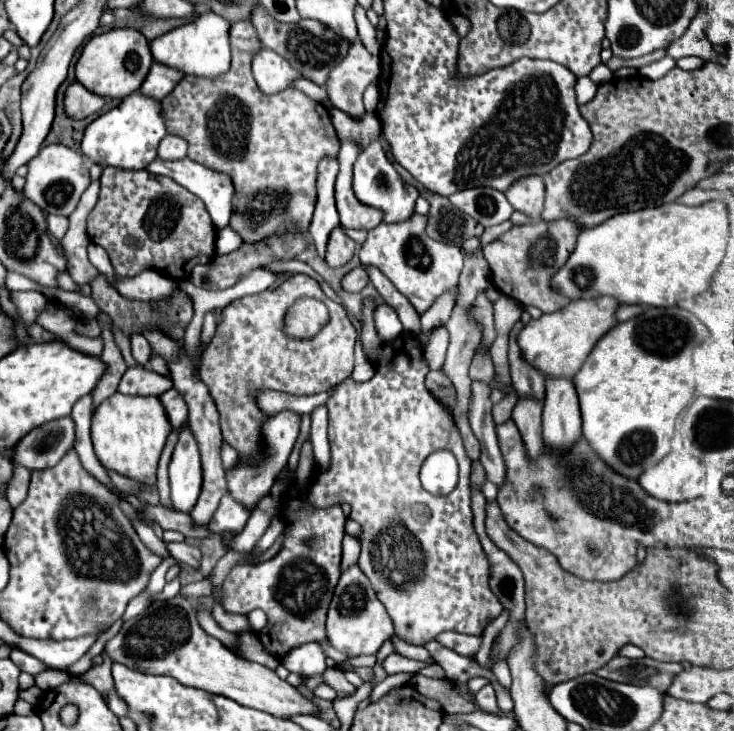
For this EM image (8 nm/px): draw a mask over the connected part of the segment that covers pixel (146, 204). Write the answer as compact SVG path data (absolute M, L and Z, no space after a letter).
M104 167L100 177L100 199L96 207L88 215L88 239L94 245L100 245L106 249L116 275L120 277L134 277L146 269L154 269L164 273L166 277L186 281L190 277L192 267L206 265L214 257L214 239L216 229L212 225L212 219L208 217L208 211L204 203L188 193L182 185L176 185L170 177L158 177L146 173L146 169L130 171L130 169L118 169L118 167Z

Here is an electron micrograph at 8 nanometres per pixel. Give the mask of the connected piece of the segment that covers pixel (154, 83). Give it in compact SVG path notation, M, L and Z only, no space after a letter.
M152 63L148 77L144 79L140 91L144 95L156 97L156 99L164 99L184 77L184 73L180 69L162 65L162 63Z

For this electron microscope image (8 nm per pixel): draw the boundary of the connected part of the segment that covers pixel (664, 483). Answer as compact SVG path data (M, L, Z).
M674 425L674 437L672 437L672 441L670 441L670 453L660 461L660 465L654 465L652 469L646 469L642 475L640 475L640 485L650 493L650 495L654 495L656 499L664 499L664 501L688 501L688 499L696 499L696 497L700 497L702 495L702 491L704 491L704 475L706 475L706 471L704 471L704 465L702 465L702 461L698 461L696 457L692 457L690 453L688 453L688 449L684 447L684 443L682 443L682 436L675 432Z

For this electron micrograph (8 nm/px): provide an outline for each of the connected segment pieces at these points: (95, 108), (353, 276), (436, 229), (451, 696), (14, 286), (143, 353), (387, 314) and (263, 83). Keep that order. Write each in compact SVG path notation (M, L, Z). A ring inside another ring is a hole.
M74 81L66 89L64 109L66 109L68 117L72 117L72 119L86 119L86 117L98 113L102 107L104 107L104 97L88 91L78 81Z
M362 267L352 269L352 271L342 279L342 287L344 287L346 291L352 291L352 293L362 291L368 283L370 283L370 277L368 277L368 273L366 273Z
M422 191L420 195L430 203L426 223L428 237L462 247L466 239L480 237L480 233L484 231L484 227L478 221L472 221L472 217L468 217L466 213L460 213L460 209L456 209L446 197L428 191Z
M416 674L411 684L420 694L442 703L445 712L449 714L472 712L475 709L472 702L460 695L457 685L447 678L435 679Z
M8 273L6 285L8 285L8 289L12 289L12 291L26 291L26 289L38 289L38 291L42 291L42 289L44 289L42 285L36 285L34 281L30 281L28 277L18 275L18 273Z
M132 333L130 335L130 343L132 343L132 357L140 363L140 365L148 365L152 349L148 345L148 341L144 339L144 335L140 333Z
M378 305L376 313L374 313L374 325L376 325L376 333L380 339L388 341L388 339L396 339L402 335L402 323L396 315L396 311L390 305Z
M268 49L260 51L254 57L252 71L258 89L266 95L276 95L288 89L296 79L302 79L302 75L296 73L296 69L284 57Z

